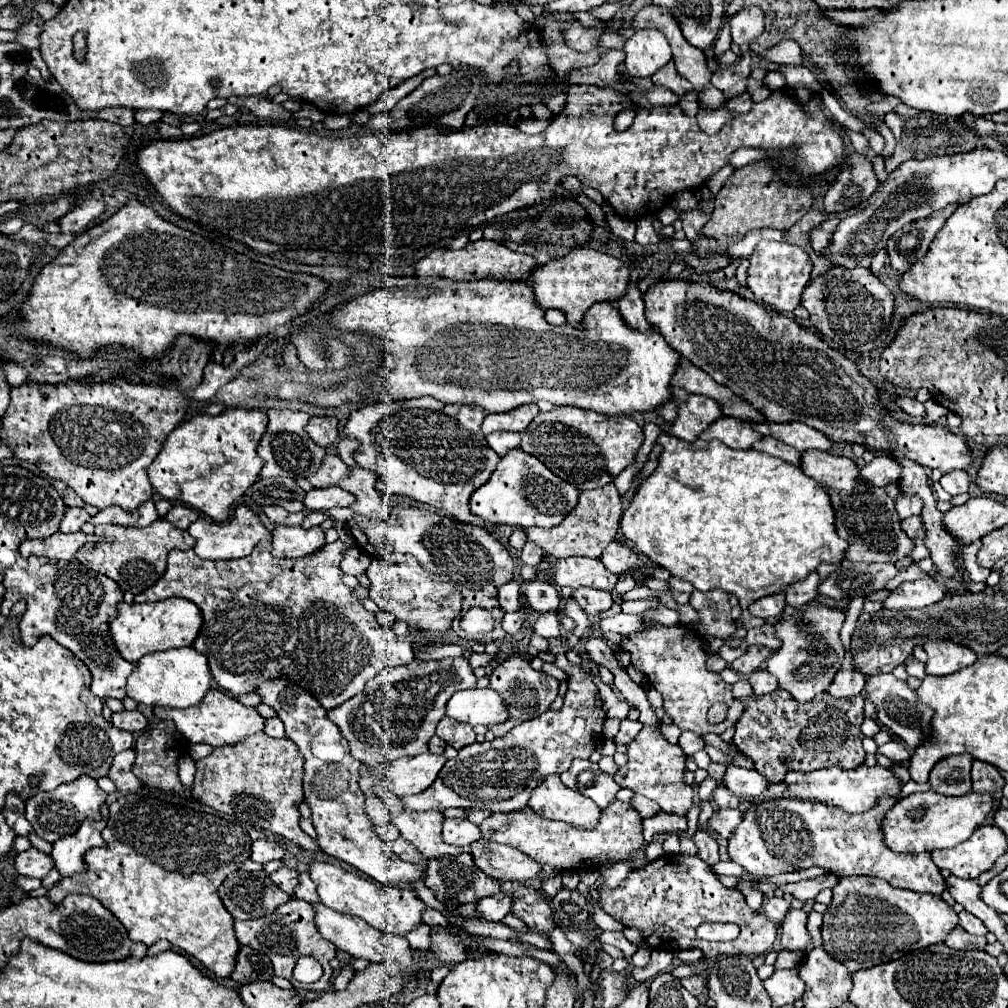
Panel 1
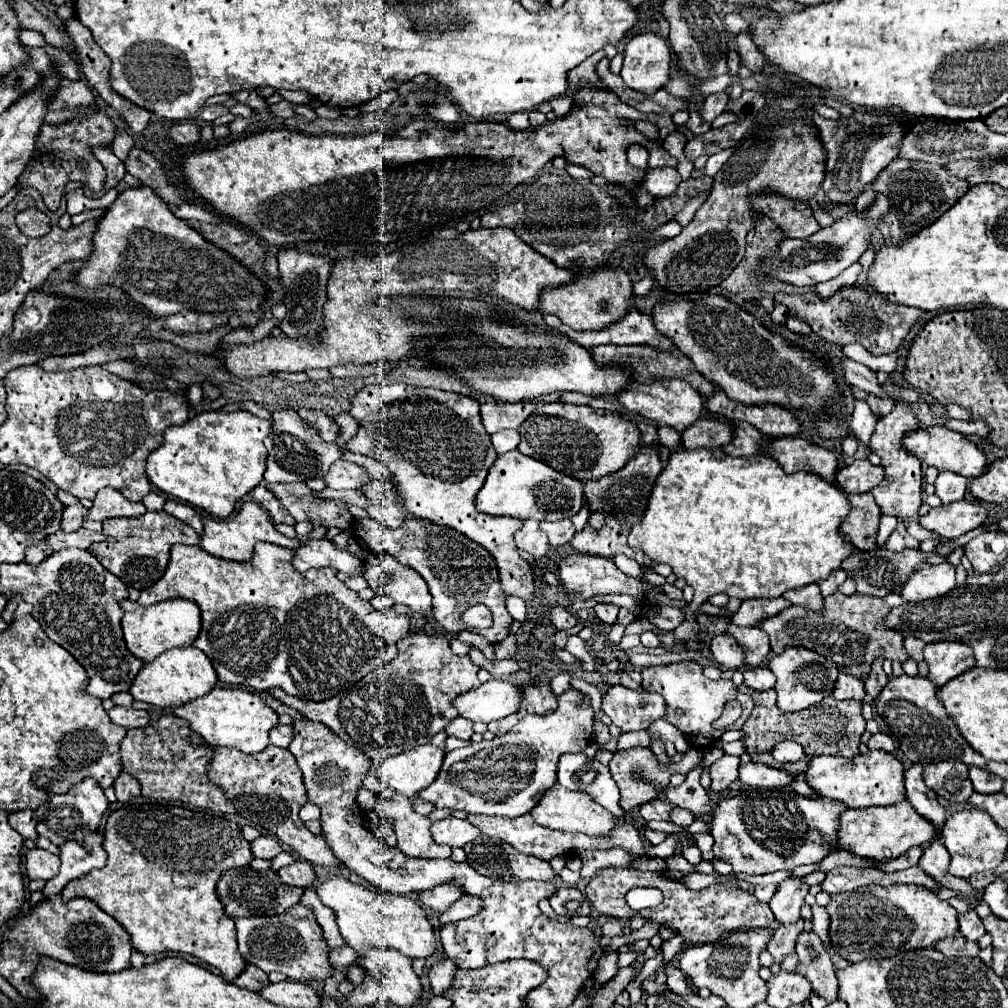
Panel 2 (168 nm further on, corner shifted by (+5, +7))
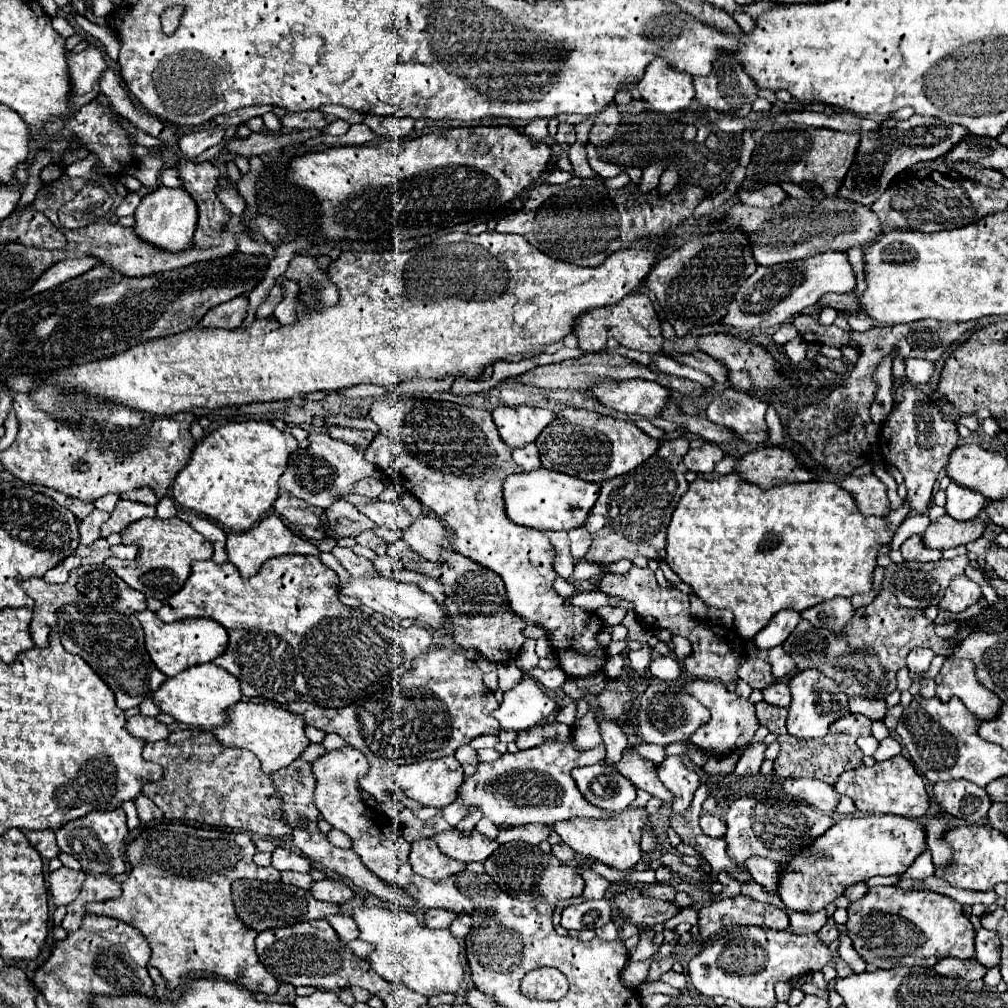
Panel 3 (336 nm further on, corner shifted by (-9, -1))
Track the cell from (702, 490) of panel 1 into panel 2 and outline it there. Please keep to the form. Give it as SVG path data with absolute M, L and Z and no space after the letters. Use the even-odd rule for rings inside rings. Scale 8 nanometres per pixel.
M681 445L677 449L671 449L671 457L665 465L665 469L661 471L661 475L657 477L653 491L649 495L647 507L643 511L643 519L641 523L637 523L631 533L629 533L629 547L641 549L651 561L655 563L667 563L671 565L673 573L677 577L683 577L687 581L687 585L693 587L695 595L693 599L701 605L707 601L709 595L715 593L727 593L729 597L737 597L737 599L751 599L751 597L781 597L785 591L789 589L799 589L803 585L809 583L817 583L821 579L825 579L831 571L841 567L841 561L845 557L849 557L849 553L853 553L853 545L839 533L839 523L843 521L843 517L849 513L849 501L845 497L845 493L841 493L835 485L823 481L819 475L813 473L791 473L787 475L779 463L775 459L771 459L769 455L753 455L753 457L731 457L725 455L723 449L683 449Z

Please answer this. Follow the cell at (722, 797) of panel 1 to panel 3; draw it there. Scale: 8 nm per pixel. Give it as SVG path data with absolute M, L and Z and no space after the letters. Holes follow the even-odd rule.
M765 741L751 743L749 749L745 749L745 753L741 755L741 759L739 759L737 767L735 767L735 773L737 773L737 775L759 773L761 763L765 761L765 749L767 749L767 743L765 743Z

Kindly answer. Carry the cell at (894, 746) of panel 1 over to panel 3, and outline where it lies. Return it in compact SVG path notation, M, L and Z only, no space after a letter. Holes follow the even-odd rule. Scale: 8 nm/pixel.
M887 737L887 739L883 739L883 741L879 743L877 751L873 753L873 759L875 759L875 761L887 761L887 759L899 755L899 753L901 753L901 745L897 743L897 739Z

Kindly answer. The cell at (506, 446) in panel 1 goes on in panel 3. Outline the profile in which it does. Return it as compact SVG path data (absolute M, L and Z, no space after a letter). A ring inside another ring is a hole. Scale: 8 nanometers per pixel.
M531 443L523 449L515 449L513 451L513 459L517 465L521 465L525 471L535 471L541 467L541 461L539 461L539 451L537 447Z

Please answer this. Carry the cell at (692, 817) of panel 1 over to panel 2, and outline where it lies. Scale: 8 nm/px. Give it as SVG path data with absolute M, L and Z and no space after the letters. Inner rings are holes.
M669 833L663 843L659 843L657 847L653 847L653 849L649 851L649 855L651 855L651 857L663 857L663 859L667 859L667 857L675 855L677 845L679 845L679 833Z

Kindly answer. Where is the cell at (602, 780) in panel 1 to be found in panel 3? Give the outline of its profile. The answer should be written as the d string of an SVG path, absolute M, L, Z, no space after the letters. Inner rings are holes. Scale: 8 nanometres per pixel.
M605 761L589 767L577 767L573 779L583 797L595 807L607 811L623 811L637 797L637 789L629 779L623 779Z

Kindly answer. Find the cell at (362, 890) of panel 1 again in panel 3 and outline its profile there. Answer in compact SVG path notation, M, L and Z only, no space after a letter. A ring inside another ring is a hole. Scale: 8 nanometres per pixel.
M381 907L355 909L353 919L361 931L359 939L375 947L375 951L369 955L369 961L381 977L387 977L393 983L403 983L425 997L441 993L455 995L459 991L465 977L461 945L447 929L431 931L423 927L411 913L399 913Z

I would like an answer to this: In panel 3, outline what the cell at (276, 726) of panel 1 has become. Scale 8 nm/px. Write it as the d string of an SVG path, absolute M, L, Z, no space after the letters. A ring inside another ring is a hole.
M311 743L311 747L307 747L307 751L303 751L301 759L305 759L307 763L315 763L323 755L325 755L325 747L317 745L317 743Z

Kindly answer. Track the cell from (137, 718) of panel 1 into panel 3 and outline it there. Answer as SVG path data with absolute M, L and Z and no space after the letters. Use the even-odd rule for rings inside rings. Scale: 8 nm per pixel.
M135 715L135 717L127 719L125 729L133 737L139 737L139 739L145 739L145 741L161 741L161 739L167 739L167 735L169 735L167 725L159 723L153 717L145 717L145 715Z

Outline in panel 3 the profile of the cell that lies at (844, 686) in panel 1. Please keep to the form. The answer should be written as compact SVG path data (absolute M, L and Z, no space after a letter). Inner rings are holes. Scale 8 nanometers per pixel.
M853 697L849 699L849 711L869 717L871 721L883 721L887 713L887 705L883 699L865 699L865 697Z

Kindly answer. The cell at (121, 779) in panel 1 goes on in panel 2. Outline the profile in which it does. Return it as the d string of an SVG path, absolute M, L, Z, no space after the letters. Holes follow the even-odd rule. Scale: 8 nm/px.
M121 773L121 775L115 779L113 787L115 787L117 799L119 799L119 801L123 801L123 803L127 803L131 797L137 797L137 795L141 795L141 787L139 787L137 779L129 777L127 773Z

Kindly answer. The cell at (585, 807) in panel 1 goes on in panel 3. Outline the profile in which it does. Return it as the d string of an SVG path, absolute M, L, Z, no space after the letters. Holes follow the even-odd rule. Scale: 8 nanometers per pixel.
M641 807L641 809L633 809L633 811L629 809L625 813L619 813L607 821L585 821L585 819L559 821L555 823L555 831L563 839L563 843L567 843L573 851L581 855L591 855L593 859L601 861L607 867L625 871L625 869L635 867L635 863L641 859L639 839L641 839L641 829L645 823L647 823L647 815L645 815L645 809Z

